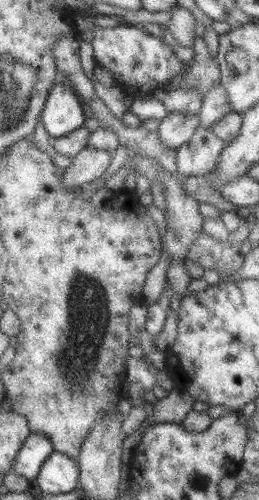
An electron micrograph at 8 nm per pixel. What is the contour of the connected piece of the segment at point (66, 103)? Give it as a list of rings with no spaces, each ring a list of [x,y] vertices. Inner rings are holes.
[[[65,82],[54,84],[42,110],[44,128],[52,140],[84,126],[89,114],[75,89]]]

